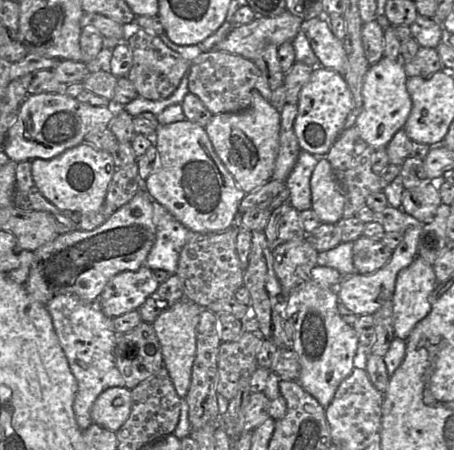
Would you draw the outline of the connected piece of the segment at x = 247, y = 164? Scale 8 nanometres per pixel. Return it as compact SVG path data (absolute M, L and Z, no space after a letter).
M253 90L248 108L239 112L214 114L205 126L215 152L246 194L272 177L279 151L280 121L280 112L257 90Z

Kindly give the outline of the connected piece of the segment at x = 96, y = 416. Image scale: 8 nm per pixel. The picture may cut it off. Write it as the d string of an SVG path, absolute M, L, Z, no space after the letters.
M127 387L108 388L97 397L91 408L92 423L116 432L128 419L131 406L131 390Z

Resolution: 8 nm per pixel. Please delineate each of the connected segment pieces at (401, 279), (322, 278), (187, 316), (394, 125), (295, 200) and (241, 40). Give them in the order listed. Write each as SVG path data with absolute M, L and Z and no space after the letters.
M416 256L409 266L398 273L392 297L395 337L406 341L415 327L428 316L432 305L432 295L437 287L433 265L421 257Z
M314 266L287 298L285 314L294 328L292 349L296 352L301 366L298 382L324 408L332 401L339 384L354 369L354 357L359 347L357 333L352 325L346 323L338 311L338 291L343 275L327 266Z
M179 300L166 308L152 323L161 346L163 367L167 369L180 398L185 398L190 387L192 367L196 356L197 326L204 309L207 308L189 300Z
M383 57L370 65L364 77L363 106L355 126L360 136L374 149L386 147L394 134L402 129L412 109L412 100L406 88L407 75L401 59Z
M301 149L297 162L286 180L290 191L289 202L299 212L312 208L310 179L320 158Z
M288 10L276 17L257 16L248 24L235 25L213 50L235 53L254 61L268 44L279 47L293 41L303 22Z

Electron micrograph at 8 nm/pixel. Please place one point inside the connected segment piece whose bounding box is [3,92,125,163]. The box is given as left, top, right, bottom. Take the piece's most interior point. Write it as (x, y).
(47, 124)

